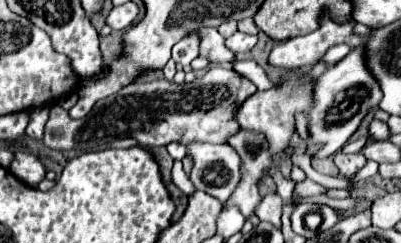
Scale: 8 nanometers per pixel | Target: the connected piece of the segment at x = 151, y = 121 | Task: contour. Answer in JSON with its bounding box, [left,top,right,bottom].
[45,67,255,151]

